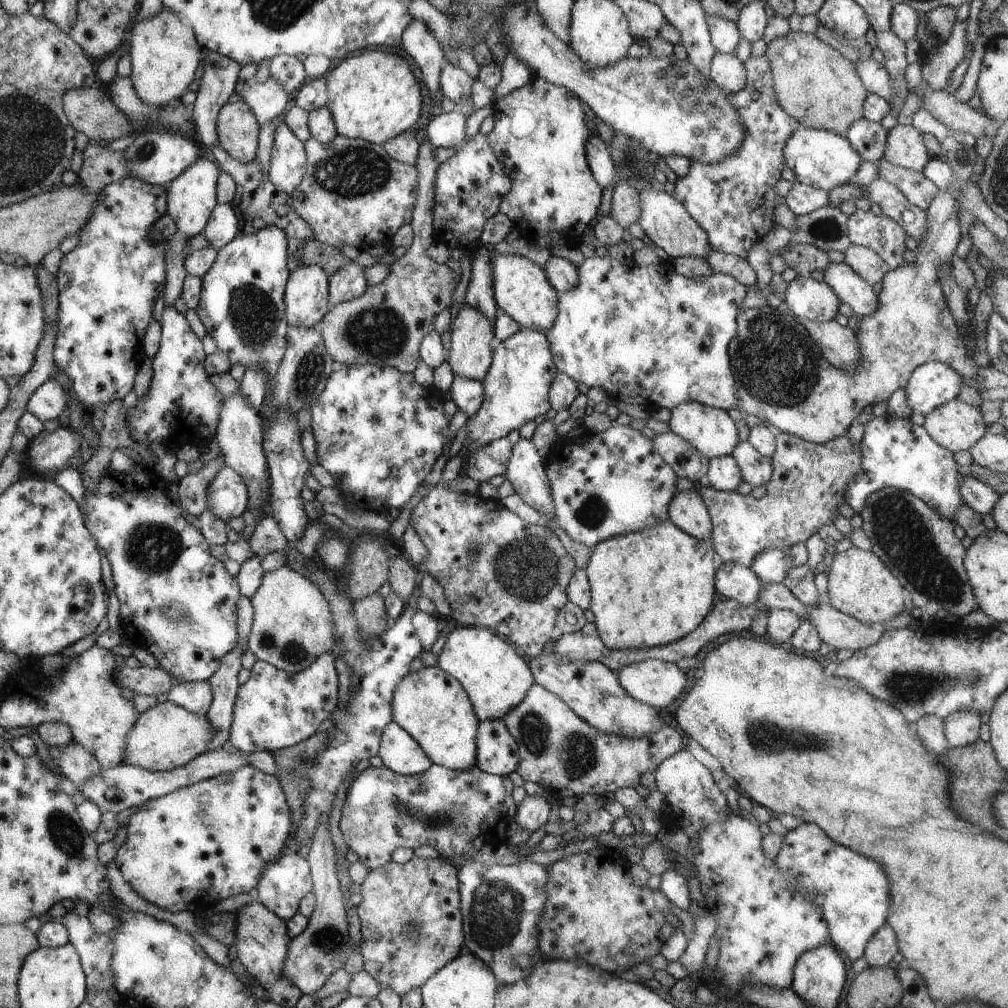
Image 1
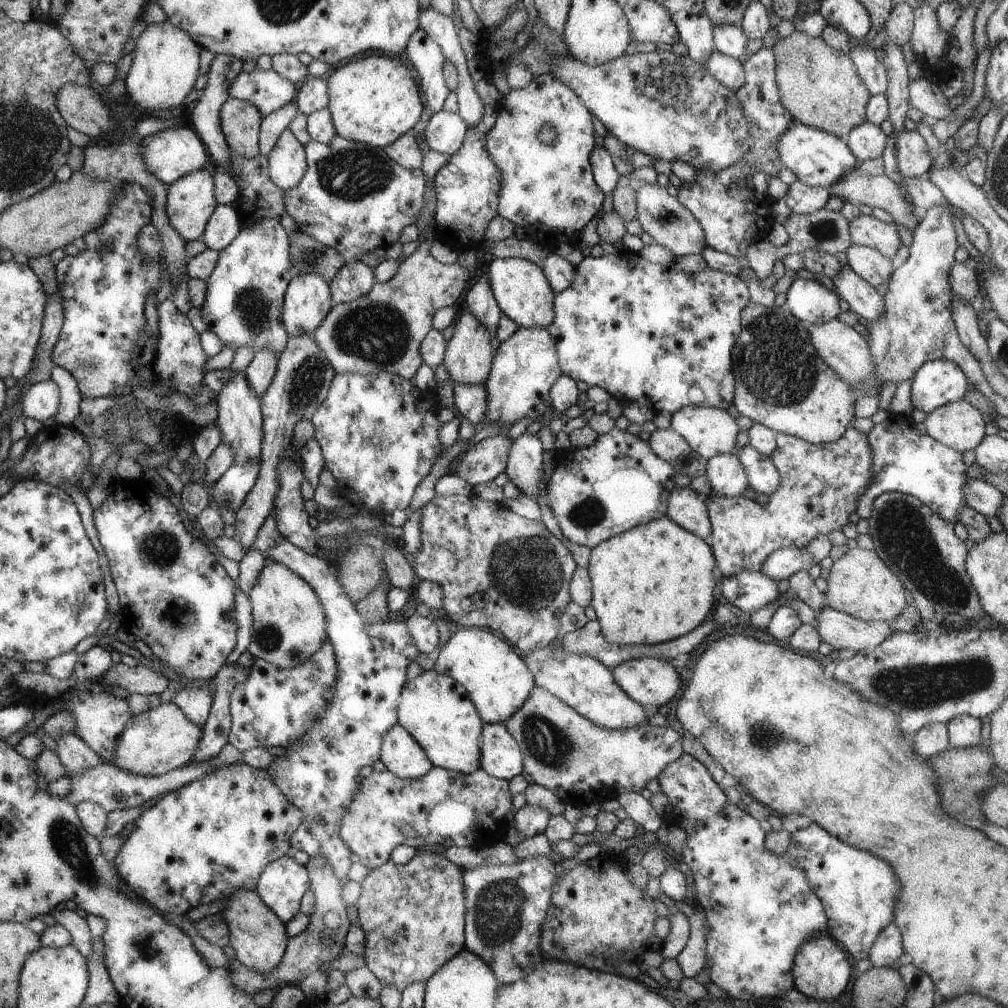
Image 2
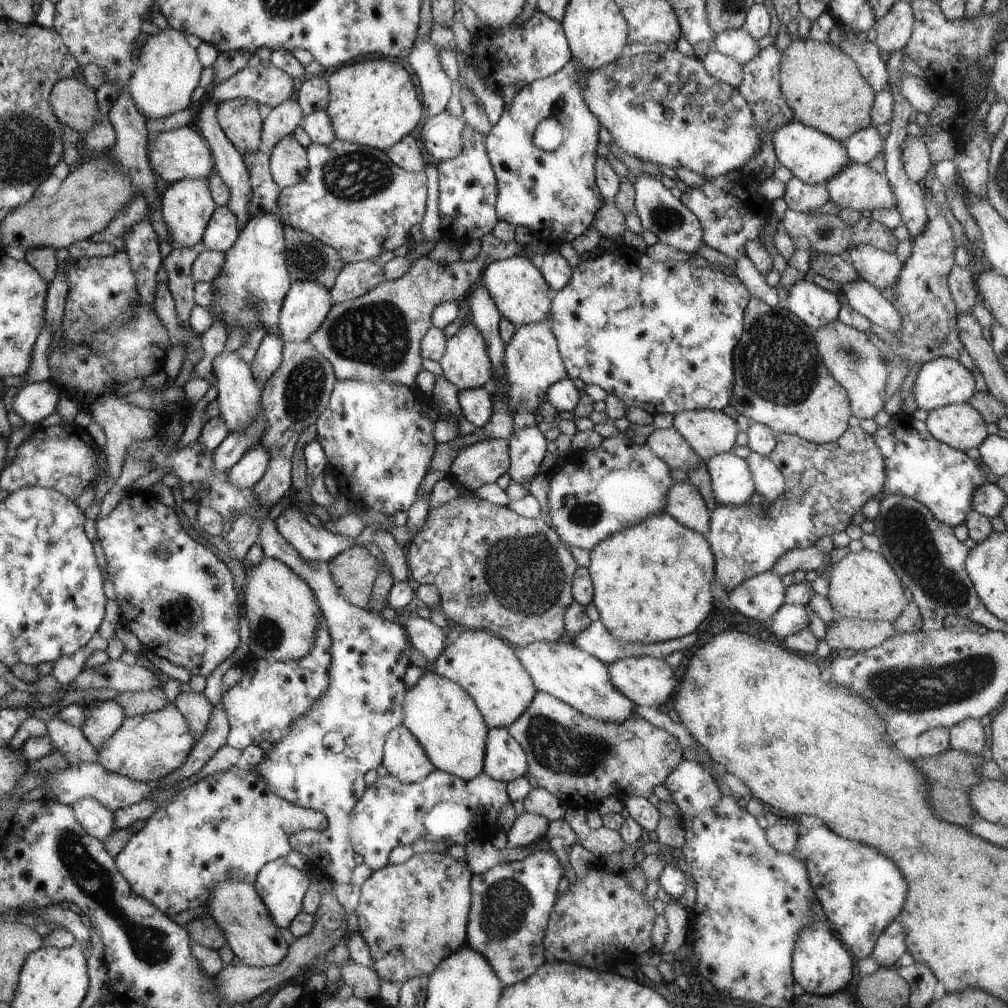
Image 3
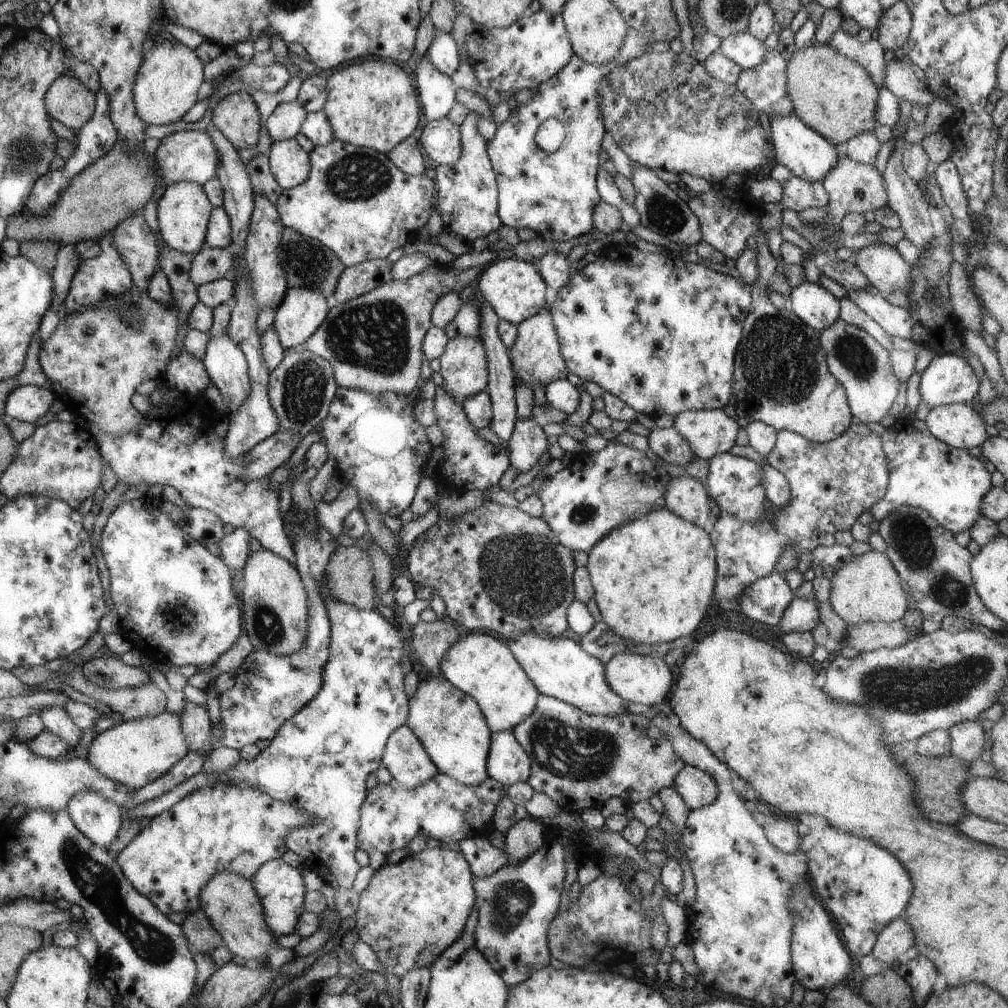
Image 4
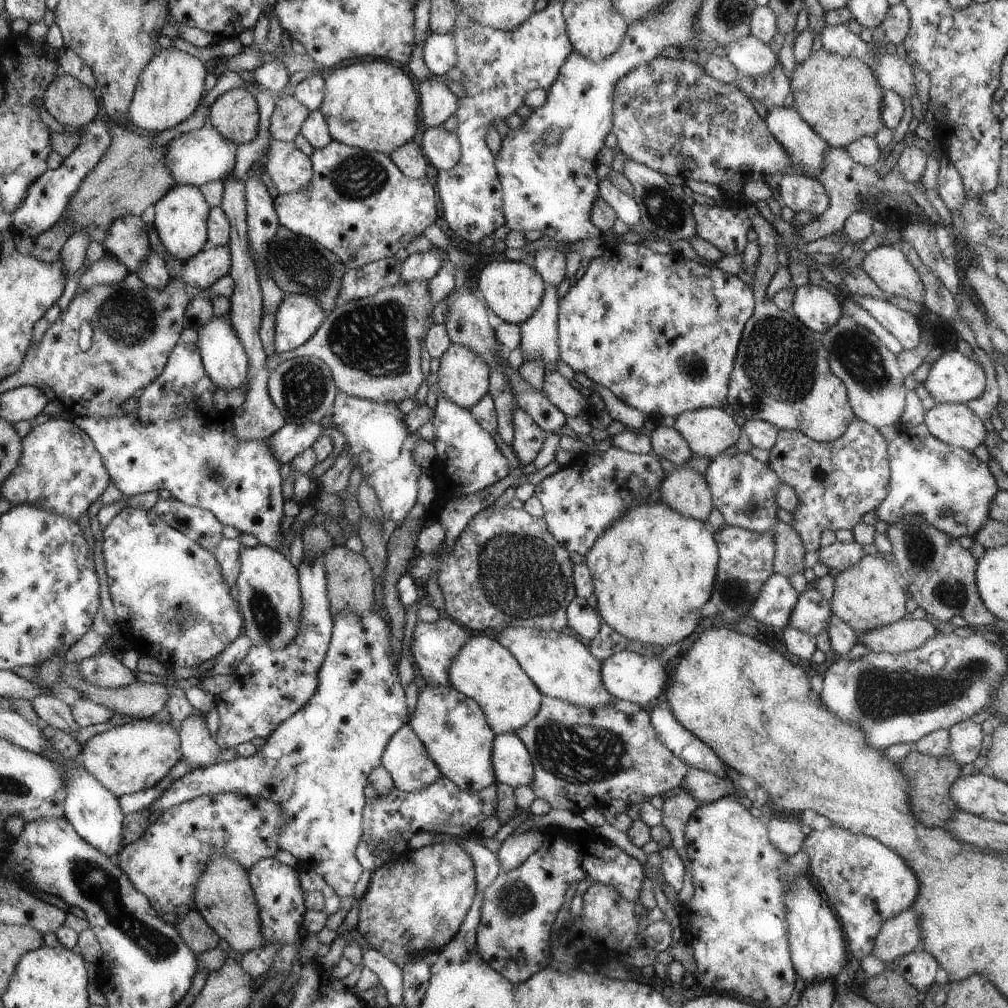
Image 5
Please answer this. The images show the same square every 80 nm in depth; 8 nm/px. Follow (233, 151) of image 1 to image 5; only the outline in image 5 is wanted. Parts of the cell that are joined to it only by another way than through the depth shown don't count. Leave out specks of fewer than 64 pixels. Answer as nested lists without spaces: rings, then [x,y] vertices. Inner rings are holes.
[[[234,88],[209,106],[207,122],[223,137],[235,143],[252,143],[258,126],[258,105],[248,90]]]

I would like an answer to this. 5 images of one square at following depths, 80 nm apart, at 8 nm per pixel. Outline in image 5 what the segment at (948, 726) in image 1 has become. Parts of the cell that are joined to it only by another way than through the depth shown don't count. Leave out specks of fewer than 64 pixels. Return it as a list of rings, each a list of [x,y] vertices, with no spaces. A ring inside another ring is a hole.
[[[972,719],[952,726],[949,728],[950,758],[961,766],[974,762],[981,754],[983,736],[981,724],[974,723]]]

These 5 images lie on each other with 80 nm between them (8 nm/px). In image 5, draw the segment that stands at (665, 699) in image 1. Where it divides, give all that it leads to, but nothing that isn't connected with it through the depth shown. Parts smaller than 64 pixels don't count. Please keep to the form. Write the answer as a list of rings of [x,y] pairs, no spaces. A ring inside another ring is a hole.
[[[620,651],[602,662],[601,676],[605,687],[614,698],[636,702],[636,704],[646,708],[664,695],[670,680],[670,668],[660,658],[647,657],[630,651]]]

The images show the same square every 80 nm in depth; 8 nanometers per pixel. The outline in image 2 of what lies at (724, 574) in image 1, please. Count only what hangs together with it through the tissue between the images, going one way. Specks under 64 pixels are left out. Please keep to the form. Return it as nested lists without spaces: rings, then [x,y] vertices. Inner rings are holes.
[[[740,571],[720,582],[722,596],[728,603],[752,614],[779,596],[778,583],[760,571]]]

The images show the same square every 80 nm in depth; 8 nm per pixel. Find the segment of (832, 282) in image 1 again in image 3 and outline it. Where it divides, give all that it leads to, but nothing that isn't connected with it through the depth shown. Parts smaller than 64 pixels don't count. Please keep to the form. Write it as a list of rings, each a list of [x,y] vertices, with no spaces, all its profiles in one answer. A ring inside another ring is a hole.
[[[858,279],[841,286],[841,292],[846,296],[848,304],[856,312],[868,318],[872,324],[882,326],[895,334],[902,326],[900,313],[880,291],[867,280]]]

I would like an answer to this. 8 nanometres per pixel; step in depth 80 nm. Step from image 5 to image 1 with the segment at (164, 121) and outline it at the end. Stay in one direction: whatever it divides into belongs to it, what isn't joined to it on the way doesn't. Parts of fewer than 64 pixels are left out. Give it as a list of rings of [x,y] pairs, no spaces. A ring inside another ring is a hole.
[[[164,6],[154,16],[136,21],[127,42],[130,45],[130,78],[134,88],[142,100],[155,105],[182,97],[186,88],[192,84],[194,72],[201,65],[204,54],[193,28],[185,24],[176,11]]]

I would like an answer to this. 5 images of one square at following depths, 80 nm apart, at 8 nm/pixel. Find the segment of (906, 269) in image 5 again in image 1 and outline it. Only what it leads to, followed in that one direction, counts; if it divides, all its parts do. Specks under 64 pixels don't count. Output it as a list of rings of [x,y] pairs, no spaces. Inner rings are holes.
[[[850,243],[845,250],[845,263],[871,285],[882,282],[889,266],[870,248]]]

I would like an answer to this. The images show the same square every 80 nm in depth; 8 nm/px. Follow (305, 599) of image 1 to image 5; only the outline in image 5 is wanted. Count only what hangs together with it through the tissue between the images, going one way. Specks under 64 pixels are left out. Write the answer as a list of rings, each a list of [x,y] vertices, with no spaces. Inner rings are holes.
[[[262,543],[255,547],[245,544],[241,551],[241,570],[235,584],[236,594],[245,616],[245,633],[254,646],[269,645],[273,649],[283,649],[293,642],[299,632],[303,596],[301,584],[298,584],[299,572],[296,572],[288,559],[288,555],[270,550]]]

